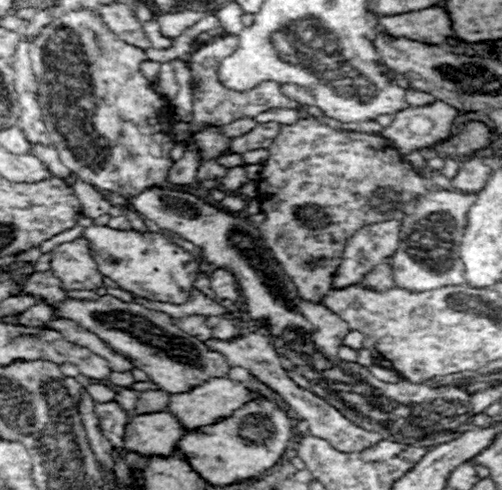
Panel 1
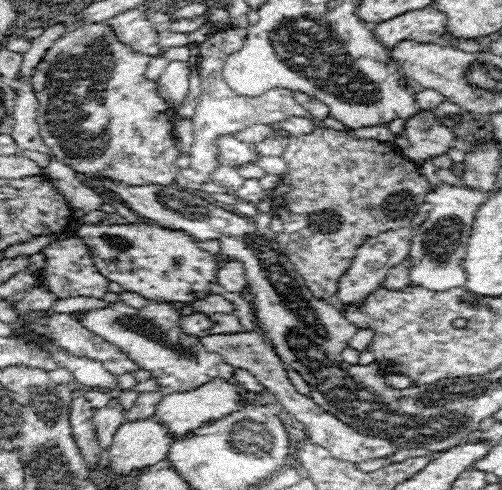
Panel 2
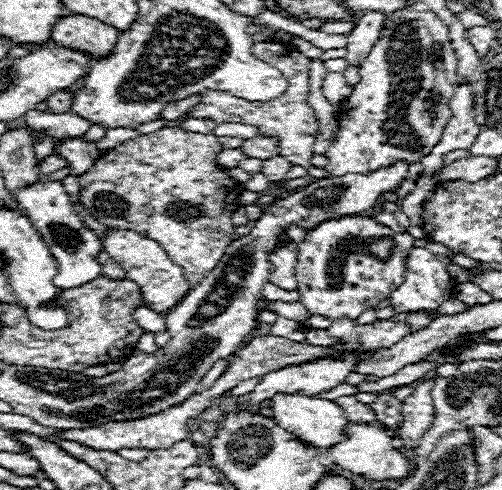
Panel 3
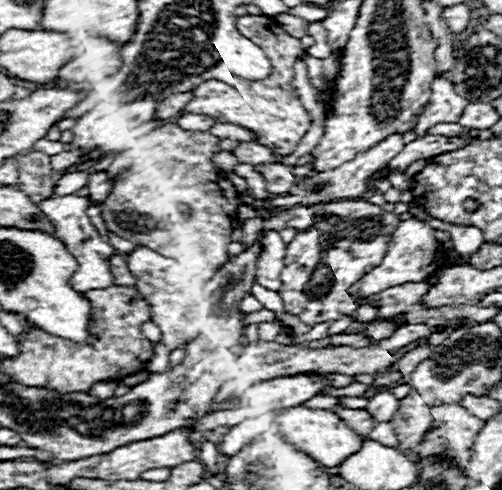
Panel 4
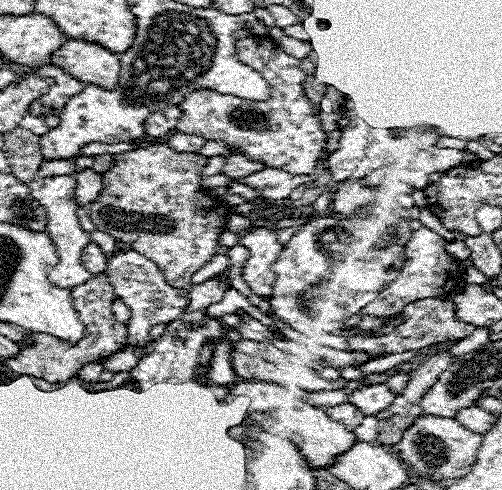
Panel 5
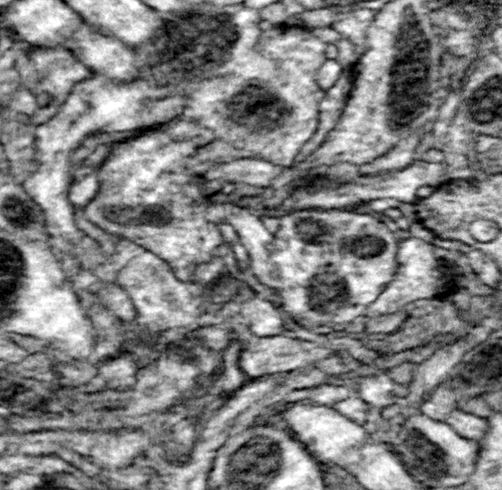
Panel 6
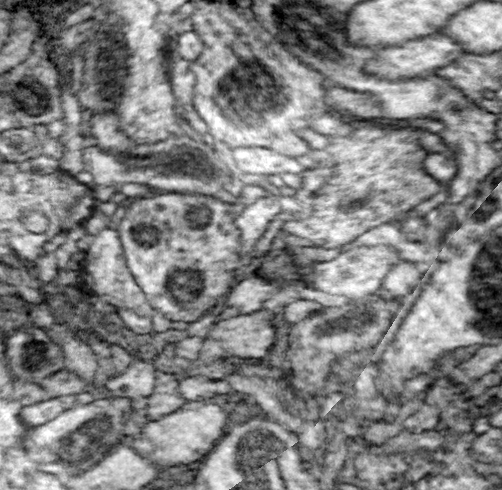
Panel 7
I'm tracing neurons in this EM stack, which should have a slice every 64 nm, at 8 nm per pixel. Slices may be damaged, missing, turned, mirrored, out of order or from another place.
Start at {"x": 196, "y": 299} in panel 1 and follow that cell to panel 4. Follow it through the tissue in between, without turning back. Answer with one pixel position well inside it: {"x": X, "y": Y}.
{"x": 264, "y": 315}

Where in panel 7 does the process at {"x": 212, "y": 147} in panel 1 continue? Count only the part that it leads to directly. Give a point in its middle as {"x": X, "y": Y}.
{"x": 292, "y": 146}

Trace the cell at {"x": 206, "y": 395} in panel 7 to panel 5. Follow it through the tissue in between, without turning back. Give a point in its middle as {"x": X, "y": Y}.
{"x": 326, "y": 399}

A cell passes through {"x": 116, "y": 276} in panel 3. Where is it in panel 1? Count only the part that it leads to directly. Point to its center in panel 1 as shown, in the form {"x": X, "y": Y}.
{"x": 379, "y": 279}

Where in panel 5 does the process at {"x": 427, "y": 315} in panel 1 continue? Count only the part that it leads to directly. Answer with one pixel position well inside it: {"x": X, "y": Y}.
{"x": 53, "y": 360}

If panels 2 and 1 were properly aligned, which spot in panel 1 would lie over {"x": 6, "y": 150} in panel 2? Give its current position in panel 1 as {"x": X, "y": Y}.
{"x": 22, "y": 152}

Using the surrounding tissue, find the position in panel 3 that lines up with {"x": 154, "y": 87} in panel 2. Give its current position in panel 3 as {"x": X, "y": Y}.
{"x": 353, "y": 91}

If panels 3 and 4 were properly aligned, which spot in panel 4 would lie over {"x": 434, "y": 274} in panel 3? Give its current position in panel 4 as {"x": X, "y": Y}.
{"x": 424, "y": 243}

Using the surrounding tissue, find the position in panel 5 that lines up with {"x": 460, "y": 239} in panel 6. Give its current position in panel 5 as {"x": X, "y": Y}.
{"x": 466, "y": 228}

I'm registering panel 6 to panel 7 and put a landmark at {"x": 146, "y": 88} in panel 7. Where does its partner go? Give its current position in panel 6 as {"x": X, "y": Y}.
{"x": 369, "y": 109}

